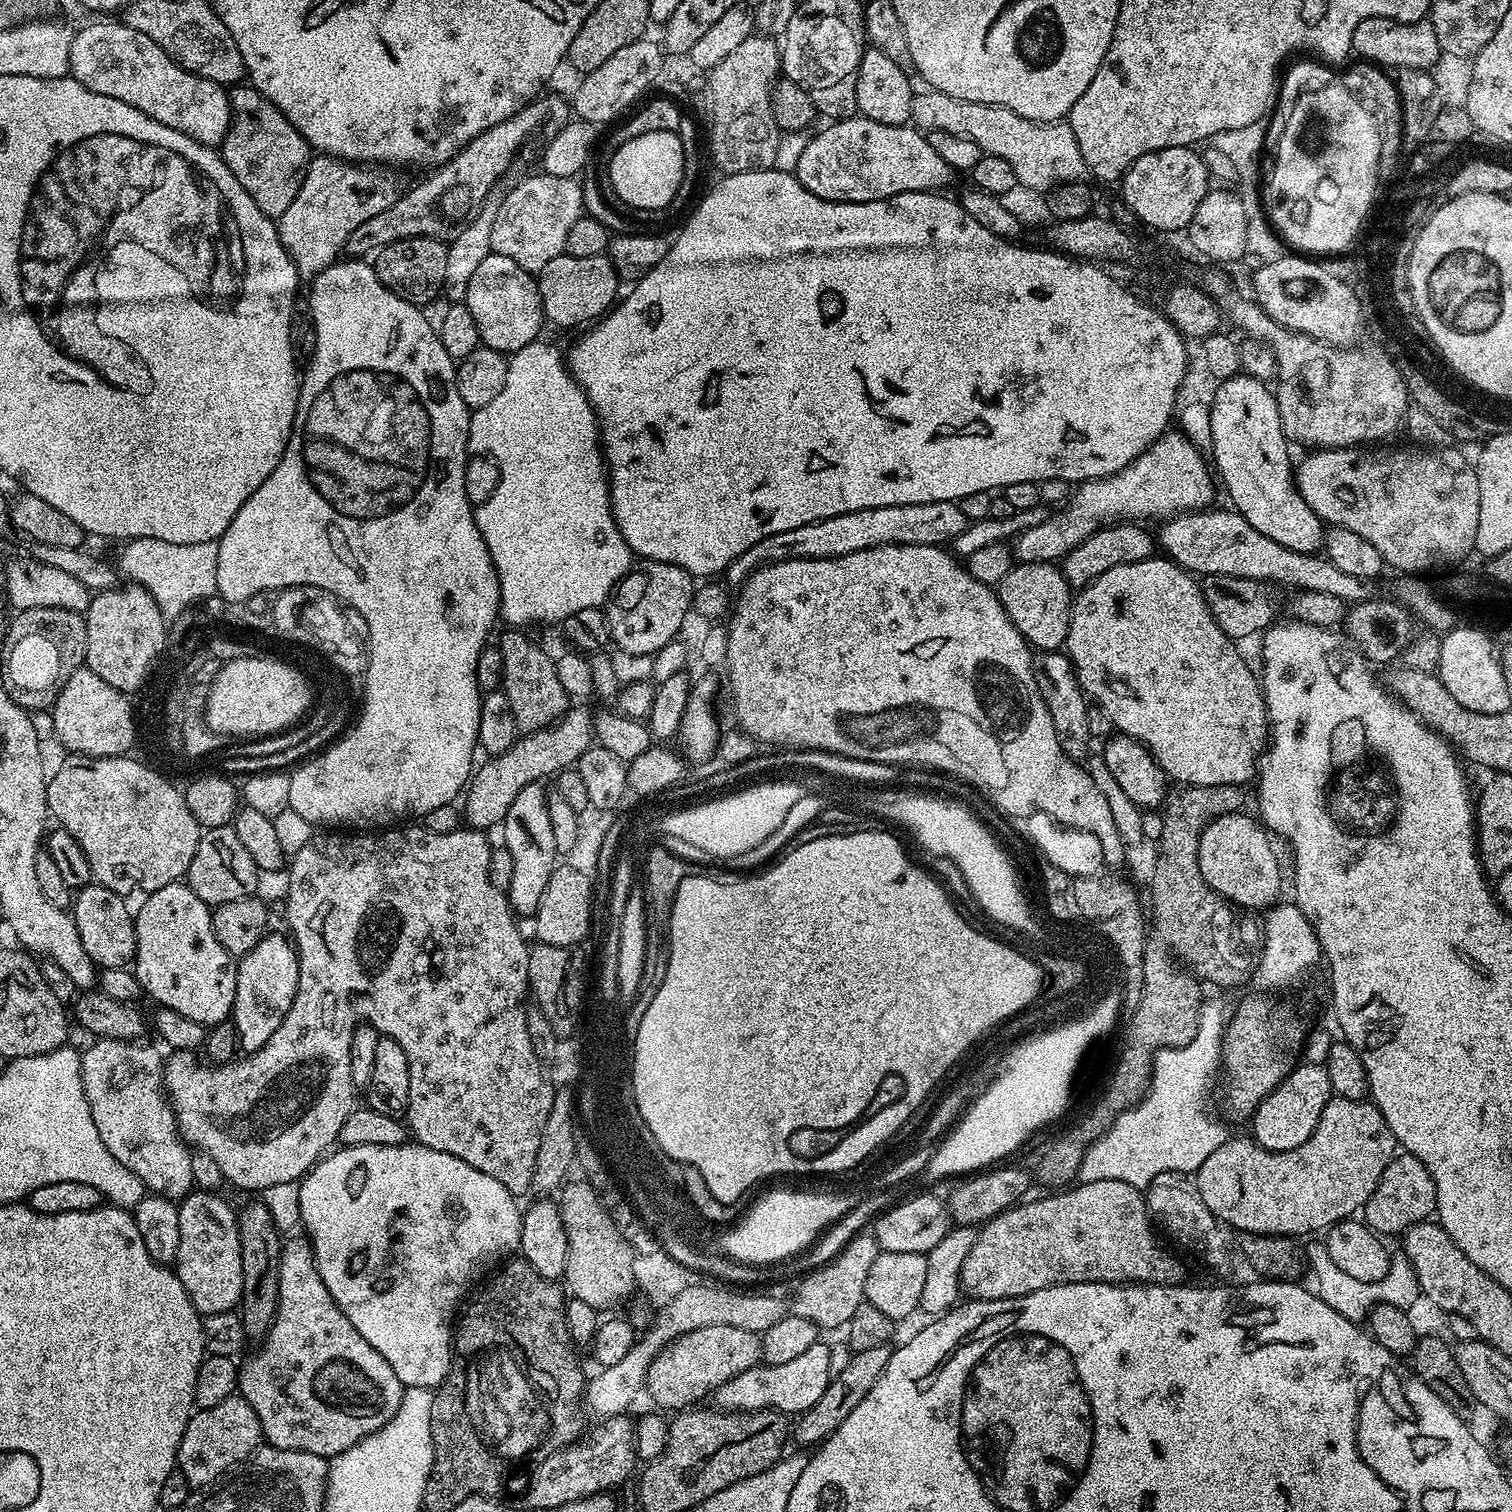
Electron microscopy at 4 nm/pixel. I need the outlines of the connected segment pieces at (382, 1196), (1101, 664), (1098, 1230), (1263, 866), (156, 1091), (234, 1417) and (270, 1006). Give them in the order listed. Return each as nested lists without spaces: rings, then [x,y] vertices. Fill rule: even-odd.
[[[405,1142],[398,1146],[337,1147],[335,1150],[329,1151],[323,1159],[314,1165],[311,1172],[303,1177],[302,1183],[300,1184],[300,1223],[303,1231],[306,1230],[309,1232],[307,1235],[310,1237],[312,1253],[316,1259],[316,1265],[318,1266],[318,1274],[322,1278],[322,1282],[326,1282],[326,1290],[330,1290],[330,1294],[334,1298],[334,1302],[342,1310],[342,1314],[346,1314],[346,1318],[350,1318],[354,1330],[358,1330],[358,1334],[362,1334],[362,1338],[366,1338],[366,1342],[370,1342],[370,1346],[374,1346],[374,1350],[378,1350],[378,1354],[382,1354],[382,1358],[386,1358],[386,1362],[390,1362],[390,1370],[394,1370],[394,1374],[398,1374],[398,1378],[404,1383],[405,1388],[430,1388],[435,1390],[439,1388],[440,1385],[444,1383],[444,1379],[448,1377],[448,1372],[452,1368],[452,1346],[454,1343],[454,1320],[452,1324],[452,1315],[456,1312],[456,1306],[467,1292],[468,1287],[470,1287],[487,1268],[493,1267],[492,1269],[495,1269],[497,1267],[496,1260],[501,1259],[500,1261],[503,1261],[505,1258],[511,1257],[513,1253],[519,1249],[522,1208],[521,1205],[518,1206],[516,1204],[519,1204],[517,1197],[512,1196],[510,1190],[506,1190],[506,1186],[502,1186],[502,1182],[498,1182],[498,1178],[490,1178],[490,1174],[482,1174],[482,1170],[474,1170],[474,1166],[462,1162],[462,1158],[454,1158],[454,1154],[446,1154],[442,1150],[427,1148],[425,1144],[419,1142]]]
[[[1152,555],[1150,559],[1142,562],[1130,562],[1114,566],[1114,570],[1106,570],[1087,588],[1079,589],[1078,595],[1072,602],[1072,617],[1068,627],[1066,641],[1066,655],[1076,667],[1076,677],[1080,689],[1093,705],[1102,709],[1109,718],[1111,727],[1117,733],[1131,736],[1142,744],[1146,751],[1158,762],[1158,766],[1168,777],[1169,781],[1180,786],[1222,786],[1223,784],[1247,785],[1247,780],[1255,781],[1258,776],[1258,761],[1268,747],[1270,729],[1268,726],[1268,711],[1258,676],[1252,673],[1250,665],[1244,661],[1239,652],[1237,641],[1231,640],[1218,626],[1212,617],[1208,603],[1204,597],[1204,589],[1198,583],[1197,577],[1182,568],[1169,558],[1159,560],[1159,555]]]
[[[1086,1182],[1077,1183],[1075,1186],[1068,1186],[1063,1190],[1053,1191],[1051,1194],[1041,1195],[1038,1200],[1025,1199],[1019,1204],[999,1212],[993,1216],[977,1231],[976,1241],[970,1250],[970,1254],[962,1262],[960,1271],[961,1289],[973,1300],[1001,1300],[1002,1298],[1018,1298],[1026,1294],[1034,1294],[1034,1290],[1046,1290],[1050,1286],[1059,1284],[1073,1284],[1074,1282],[1098,1282],[1099,1284],[1127,1284],[1129,1282],[1147,1282],[1150,1284],[1174,1284],[1181,1279],[1184,1268],[1176,1256],[1171,1256],[1166,1249],[1160,1245],[1156,1237],[1153,1221],[1150,1219],[1148,1204],[1145,1200],[1145,1193],[1141,1189],[1130,1186],[1130,1182]]]
[[[1241,810],[1222,814],[1222,818],[1206,826],[1198,842],[1198,870],[1202,870],[1208,885],[1233,906],[1241,910],[1267,910],[1281,899],[1280,860],[1268,829],[1255,815],[1246,813]]]
[[[97,1039],[88,1049],[83,1049],[80,1058],[82,1086],[86,1094],[86,1102],[90,1106],[90,1114],[94,1118],[94,1126],[98,1126],[98,1135],[102,1138],[106,1150],[122,1162],[144,1183],[149,1193],[164,1196],[167,1200],[181,1201],[194,1185],[191,1174],[193,1153],[189,1145],[184,1143],[180,1131],[176,1128],[176,1115],[168,1103],[164,1087],[165,1057],[160,1057],[156,1048],[145,1042],[134,1040],[101,1040]]]
[[[234,1394],[218,1402],[218,1406],[193,1411],[176,1455],[178,1471],[185,1476],[186,1482],[193,1489],[207,1488],[229,1470],[243,1464],[261,1444],[258,1414],[250,1410],[250,1402],[246,1402],[243,1396]]]
[[[269,934],[254,946],[245,956],[239,957],[236,969],[236,993],[230,1020],[236,1026],[239,1047],[245,1053],[258,1051],[282,1026],[288,1011],[292,1009],[294,994],[298,990],[300,957],[296,945],[287,935]]]

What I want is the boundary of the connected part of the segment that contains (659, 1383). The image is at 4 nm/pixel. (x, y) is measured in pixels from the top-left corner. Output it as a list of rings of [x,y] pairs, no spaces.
[[[702,1326],[673,1340],[652,1360],[646,1377],[646,1392],[652,1395],[657,1409],[688,1410],[699,1405],[707,1393],[715,1393],[721,1385],[730,1382],[730,1378],[759,1363],[760,1336],[757,1333],[737,1326]]]

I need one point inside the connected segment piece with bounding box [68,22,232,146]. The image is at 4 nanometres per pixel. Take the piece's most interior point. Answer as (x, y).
(111, 59)

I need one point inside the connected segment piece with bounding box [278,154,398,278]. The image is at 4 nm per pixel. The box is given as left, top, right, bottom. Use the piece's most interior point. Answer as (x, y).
(336, 196)

